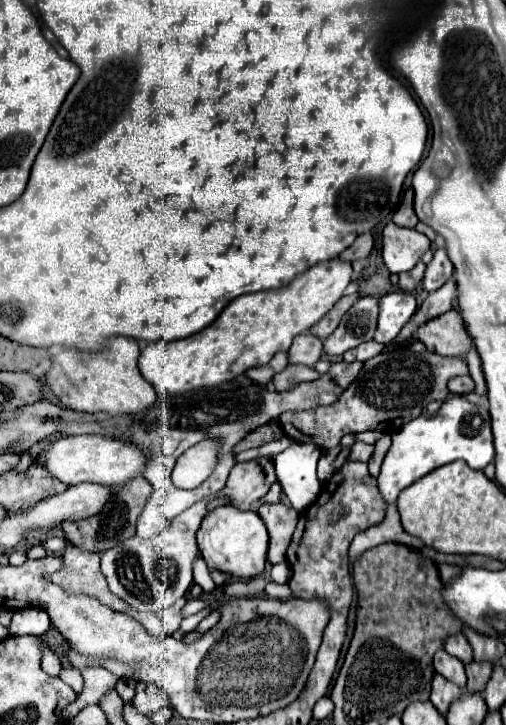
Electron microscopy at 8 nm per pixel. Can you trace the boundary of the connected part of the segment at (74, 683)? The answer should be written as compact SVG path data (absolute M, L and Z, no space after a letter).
M72 666L62 668L60 678L62 678L62 680L64 680L72 690L76 690L76 692L80 692L80 690L82 690L82 686L84 686L84 680L82 680L80 672L78 672L76 668L72 668Z

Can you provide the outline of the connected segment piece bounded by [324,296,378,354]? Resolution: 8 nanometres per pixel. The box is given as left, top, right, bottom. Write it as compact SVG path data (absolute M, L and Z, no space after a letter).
M364 296L344 316L340 326L324 340L326 354L344 354L362 342L372 340L378 320L378 300Z

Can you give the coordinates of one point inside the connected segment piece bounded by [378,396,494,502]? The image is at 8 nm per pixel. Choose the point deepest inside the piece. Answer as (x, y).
(460, 430)

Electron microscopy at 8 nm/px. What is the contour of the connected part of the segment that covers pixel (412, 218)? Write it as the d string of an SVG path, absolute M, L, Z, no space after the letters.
M408 188L406 194L404 194L404 200L398 208L398 212L394 214L392 218L398 226L406 226L406 228L414 228L418 224L418 218L416 218L416 212L414 212L414 192Z

